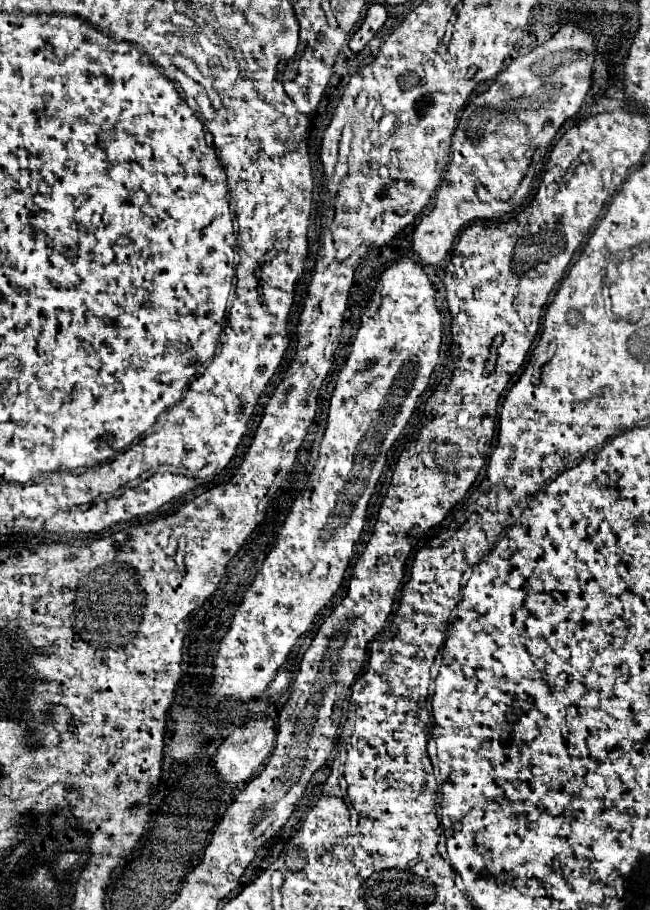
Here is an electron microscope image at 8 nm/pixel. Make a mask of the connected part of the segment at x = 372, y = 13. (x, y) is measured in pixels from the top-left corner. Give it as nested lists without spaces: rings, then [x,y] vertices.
[[[373,4],[369,10],[367,10],[367,16],[361,24],[361,28],[353,34],[353,38],[349,40],[349,48],[353,52],[359,52],[363,50],[363,46],[375,36],[375,32],[385,24],[387,20],[387,12],[385,12],[385,6],[381,4]]]

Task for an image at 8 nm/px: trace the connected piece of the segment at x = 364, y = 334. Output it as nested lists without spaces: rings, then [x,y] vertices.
[[[401,258],[389,266],[383,272],[381,282],[379,276],[371,300],[361,312],[360,320],[360,324],[353,326],[351,332],[347,332],[347,326],[342,327],[340,339],[354,339],[353,346],[331,394],[327,428],[319,446],[319,458],[309,472],[303,492],[299,492],[293,500],[271,548],[271,554],[267,554],[257,578],[245,592],[243,602],[233,616],[231,628],[221,640],[219,652],[215,654],[215,670],[211,676],[213,696],[209,702],[213,706],[229,698],[257,698],[273,680],[277,668],[288,658],[297,639],[311,628],[319,610],[342,586],[349,560],[354,557],[355,540],[363,532],[369,500],[376,492],[377,480],[385,468],[387,452],[409,422],[417,398],[427,388],[431,372],[439,363],[437,358],[442,345],[442,317],[436,306],[433,284],[423,272],[421,264],[409,258]]]

